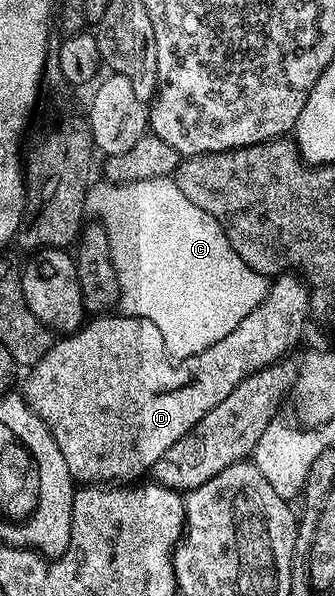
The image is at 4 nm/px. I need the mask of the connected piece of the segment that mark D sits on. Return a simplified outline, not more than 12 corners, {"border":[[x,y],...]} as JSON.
{"border":[[279,275],[201,354],[93,317],[24,405],[80,484],[132,484],[281,361],[310,290]]}

